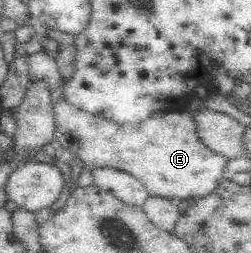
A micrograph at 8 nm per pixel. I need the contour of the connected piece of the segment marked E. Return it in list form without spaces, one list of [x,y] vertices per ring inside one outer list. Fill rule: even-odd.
[[[53,103],[56,122],[55,140],[80,158],[87,167],[114,167],[140,180],[148,196],[182,201],[212,194],[224,177],[227,157],[216,153],[199,138],[193,114],[187,108],[160,112],[137,124],[118,125],[106,118],[86,113],[66,103]]]

